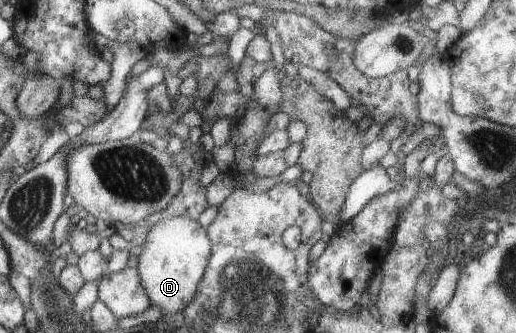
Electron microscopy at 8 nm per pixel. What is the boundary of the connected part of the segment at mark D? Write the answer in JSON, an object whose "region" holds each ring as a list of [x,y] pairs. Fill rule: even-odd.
{"region":[[[164,218],[148,230],[146,242],[138,256],[137,270],[142,287],[150,298],[150,304],[160,308],[164,317],[182,313],[184,306],[194,299],[198,284],[208,266],[211,248],[212,242],[208,237],[207,228],[192,218]]]}

